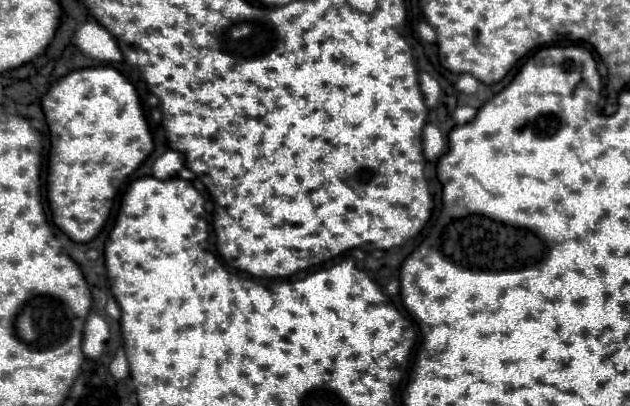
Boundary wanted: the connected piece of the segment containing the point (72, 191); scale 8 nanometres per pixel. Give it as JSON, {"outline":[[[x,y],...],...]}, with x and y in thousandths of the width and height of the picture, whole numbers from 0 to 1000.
{"outline":[[[152,163],[152,167],[130,167],[130,172],[117,172],[111,182],[105,182],[102,192],[95,192],[76,227],[73,236],[67,241],[67,271],[73,281],[73,300],[76,300],[76,315],[79,315],[79,340],[83,340],[83,365],[79,365],[79,414],[76,414],[76,502],[79,502],[79,517],[83,517],[83,542],[86,552],[105,571],[114,591],[121,596],[143,596],[146,586],[156,581],[156,571],[162,567],[162,557],[168,552],[171,542],[171,527],[175,527],[175,512],[178,512],[178,493],[184,488],[200,429],[197,429],[197,414],[206,409],[206,429],[238,384],[238,374],[244,369],[244,350],[241,350],[241,330],[238,330],[238,315],[235,315],[235,300],[229,291],[229,276],[225,276],[225,256],[222,256],[222,241],[219,241],[219,227],[216,217],[184,172],[184,167],[175,167],[175,163]]]}

